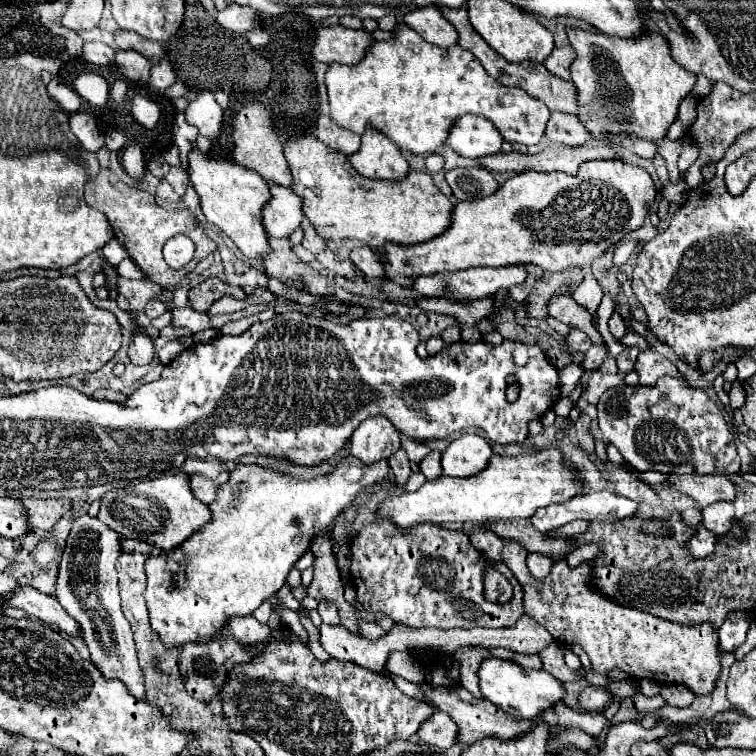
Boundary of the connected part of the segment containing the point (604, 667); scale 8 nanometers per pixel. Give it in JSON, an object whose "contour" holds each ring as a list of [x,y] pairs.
{"contour":[[[480,531],[476,535],[470,537],[472,545],[476,545],[476,549],[480,549],[482,553],[486,553],[488,561],[504,561],[504,565],[508,565],[508,569],[514,573],[514,577],[518,579],[518,583],[524,589],[524,609],[526,615],[530,615],[536,623],[540,623],[556,641],[568,645],[568,643],[578,643],[590,657],[592,661],[592,669],[594,671],[608,671],[608,669],[622,669],[622,673],[628,673],[628,677],[632,679],[654,679],[660,681],[660,685],[664,683],[684,683],[686,687],[690,687],[696,695],[708,695],[712,693],[716,679],[720,675],[720,653],[718,653],[718,635],[716,629],[708,623],[700,623],[700,625],[676,625],[664,619],[658,619],[654,615],[636,611],[636,609],[628,609],[622,607],[614,601],[610,601],[608,597],[600,595],[598,591],[594,591],[594,587],[590,585],[590,565],[582,563],[578,567],[568,567],[566,561],[558,561],[554,563],[554,569],[550,569],[546,579],[534,579],[532,573],[526,567],[526,551],[520,543],[516,541],[506,541],[496,537],[492,531]]]}

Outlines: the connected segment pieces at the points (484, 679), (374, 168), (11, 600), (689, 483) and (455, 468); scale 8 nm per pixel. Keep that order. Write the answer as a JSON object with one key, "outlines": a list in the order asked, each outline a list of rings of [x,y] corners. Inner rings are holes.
{"outlines":[[[[496,657],[482,661],[478,677],[480,677],[480,689],[482,689],[484,699],[492,701],[494,705],[498,705],[504,713],[508,713],[514,719],[536,719],[546,709],[554,707],[556,703],[564,701],[564,697],[566,697],[566,689],[562,687],[562,683],[558,679],[554,679],[548,671],[530,669],[530,673],[528,673],[520,665],[516,665],[512,661],[496,659]]],[[[372,125],[362,135],[360,153],[352,153],[352,167],[370,179],[402,179],[410,171],[400,149]]],[[[20,587],[6,599],[6,605],[24,609],[36,619],[60,627],[70,637],[80,637],[80,627],[76,619],[64,611],[64,607],[56,601],[54,595],[44,595],[32,587]]],[[[668,475],[668,483],[670,487],[694,497],[700,509],[718,501],[736,499],[736,485],[724,475],[694,475],[694,477]]],[[[466,433],[454,439],[442,453],[442,469],[448,477],[472,477],[480,473],[494,451],[480,435]]]]}

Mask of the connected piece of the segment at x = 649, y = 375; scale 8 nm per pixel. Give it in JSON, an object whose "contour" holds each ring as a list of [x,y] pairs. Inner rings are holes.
{"contour":[[[648,349],[648,351],[642,351],[636,359],[636,365],[634,365],[634,371],[638,373],[638,381],[642,385],[654,385],[654,381],[662,375],[676,375],[676,377],[682,377],[678,373],[678,369],[674,367],[672,361],[668,361],[664,355],[660,355],[658,351],[654,349]]]}

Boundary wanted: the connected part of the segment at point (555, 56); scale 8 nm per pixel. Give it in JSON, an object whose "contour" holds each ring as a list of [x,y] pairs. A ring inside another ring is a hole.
{"contour":[[[570,45],[568,47],[554,47],[552,53],[548,55],[548,59],[544,61],[544,67],[552,75],[556,75],[564,81],[570,81],[570,65],[574,59],[576,59],[576,55],[574,55],[574,49]]]}

